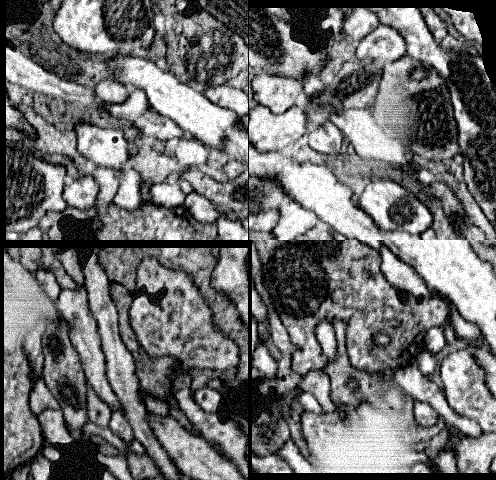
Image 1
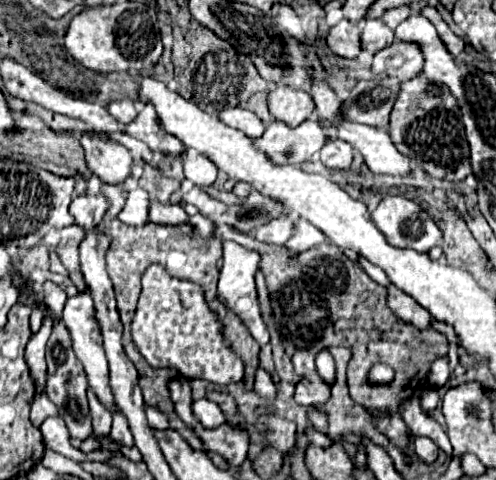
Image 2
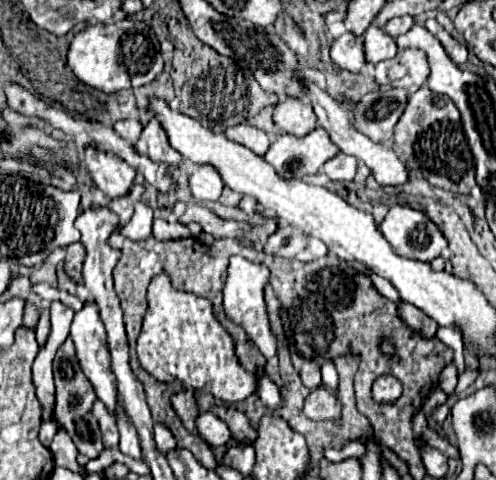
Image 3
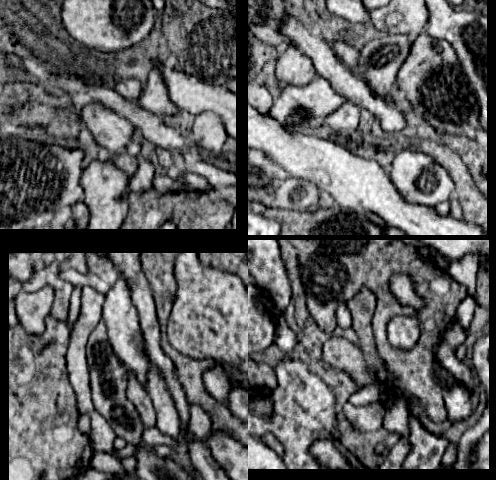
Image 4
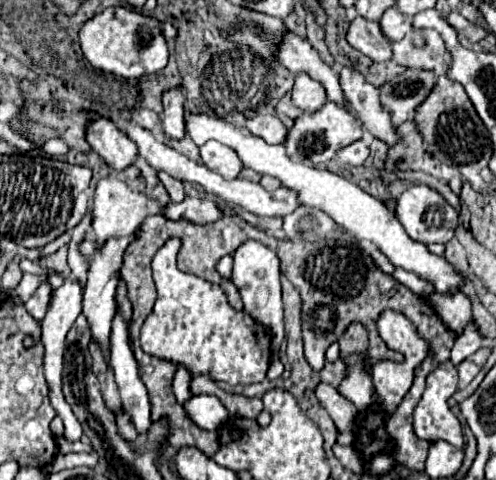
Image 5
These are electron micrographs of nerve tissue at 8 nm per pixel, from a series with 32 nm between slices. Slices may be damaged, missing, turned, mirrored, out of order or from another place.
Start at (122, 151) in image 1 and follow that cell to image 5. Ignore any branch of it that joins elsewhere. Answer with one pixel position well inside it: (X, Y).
(109, 141)

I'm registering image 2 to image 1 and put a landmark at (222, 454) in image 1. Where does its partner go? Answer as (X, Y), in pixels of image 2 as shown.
(221, 467)

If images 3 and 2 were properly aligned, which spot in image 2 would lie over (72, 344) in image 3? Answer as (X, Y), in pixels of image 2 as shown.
(66, 327)

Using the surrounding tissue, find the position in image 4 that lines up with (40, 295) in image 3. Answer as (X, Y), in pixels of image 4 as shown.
(68, 281)

